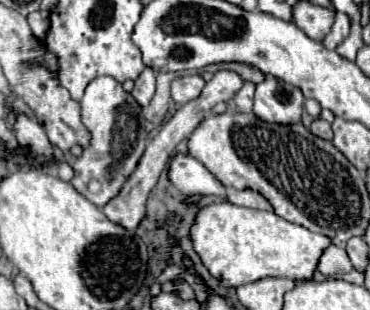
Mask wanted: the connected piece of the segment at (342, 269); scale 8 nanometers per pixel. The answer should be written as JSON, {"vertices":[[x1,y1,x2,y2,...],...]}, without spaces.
{"vertices":[[330,245,324,255,320,257,320,263,318,263,318,271,324,273,324,275,342,275,342,273,348,273,352,271,352,263,346,255,346,251,342,247,336,247,336,245]]}

